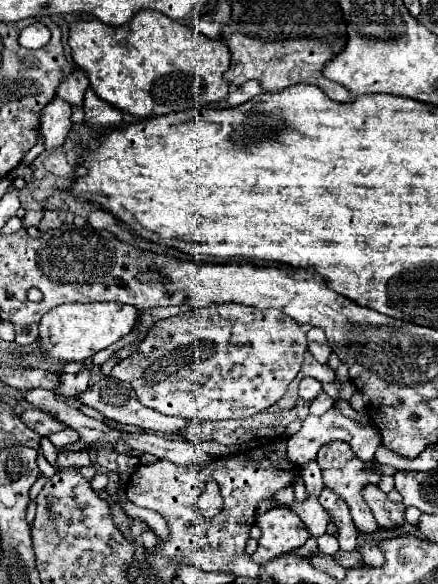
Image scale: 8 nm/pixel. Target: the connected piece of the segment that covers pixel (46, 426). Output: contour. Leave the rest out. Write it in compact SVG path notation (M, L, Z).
M35 408L25 410L25 412L21 414L21 420L25 422L27 428L35 430L35 432L41 434L41 436L49 436L49 434L53 434L53 432L61 432L61 430L65 428L65 424L63 424L63 422L59 424L51 414L45 414L45 412L35 410Z

